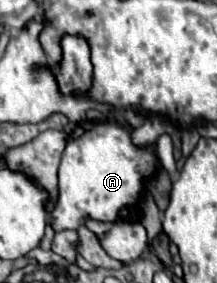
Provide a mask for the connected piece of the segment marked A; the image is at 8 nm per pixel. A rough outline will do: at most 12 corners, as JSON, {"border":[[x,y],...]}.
{"border":[[80,122],[60,162],[56,232],[118,220],[156,170],[114,122]]}

